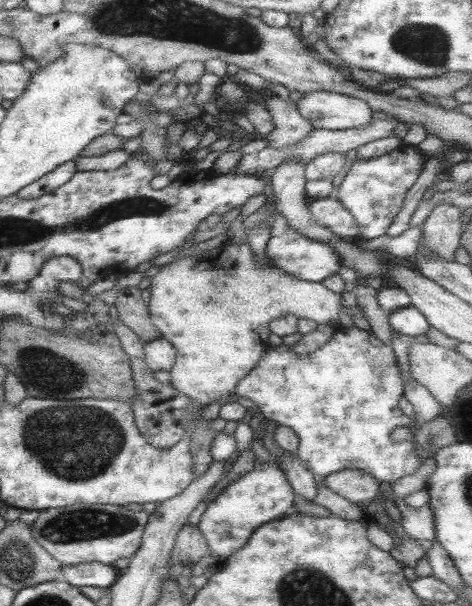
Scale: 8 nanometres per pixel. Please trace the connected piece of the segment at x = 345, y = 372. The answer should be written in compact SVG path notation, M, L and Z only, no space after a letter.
M357 327L338 328L326 344L310 353L297 354L289 345L283 344L265 349L257 366L237 383L234 393L241 401L262 412L265 420L269 418L297 433L296 458L316 478L350 469L369 474L379 482L392 484L410 478L422 464L422 458L411 441L391 438L395 428L413 422L398 407L399 399L404 396L406 379L401 376L395 359L392 347L381 343L370 332Z

